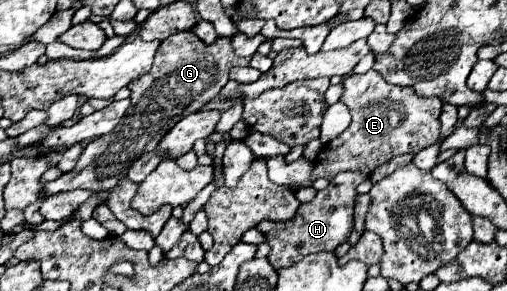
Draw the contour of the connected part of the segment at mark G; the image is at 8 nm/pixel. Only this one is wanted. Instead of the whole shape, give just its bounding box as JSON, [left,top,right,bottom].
[23,31,249,227]

